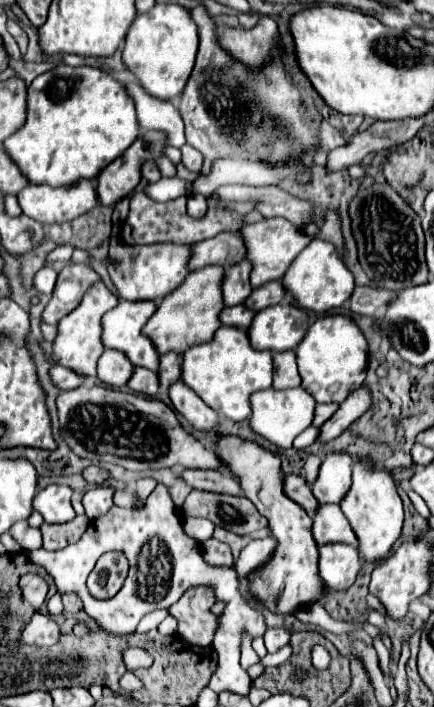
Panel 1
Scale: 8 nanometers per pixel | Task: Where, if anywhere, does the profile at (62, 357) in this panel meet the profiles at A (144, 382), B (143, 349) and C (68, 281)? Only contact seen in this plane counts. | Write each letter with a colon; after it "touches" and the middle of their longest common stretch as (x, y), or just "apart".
A: apart
B: touches (101, 324)
C: touches (80, 302)

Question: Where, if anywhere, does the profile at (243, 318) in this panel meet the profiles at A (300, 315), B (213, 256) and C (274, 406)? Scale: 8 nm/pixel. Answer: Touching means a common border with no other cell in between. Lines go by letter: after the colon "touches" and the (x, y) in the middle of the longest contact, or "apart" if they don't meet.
A: touches (251, 321)
B: apart
C: apart

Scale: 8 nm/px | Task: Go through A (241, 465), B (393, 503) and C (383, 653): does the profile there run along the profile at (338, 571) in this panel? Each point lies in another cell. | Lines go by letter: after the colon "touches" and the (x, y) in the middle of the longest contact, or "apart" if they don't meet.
A: touches (318, 569)
B: touches (359, 554)
C: apart

